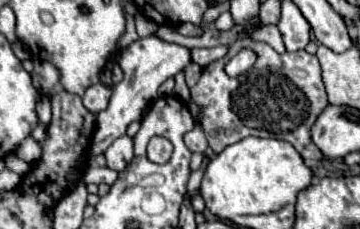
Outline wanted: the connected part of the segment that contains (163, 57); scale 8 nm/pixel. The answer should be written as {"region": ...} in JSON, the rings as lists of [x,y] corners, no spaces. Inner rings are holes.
{"region":[[[147,36],[147,38],[139,38],[133,44],[129,44],[125,50],[121,50],[117,54],[117,64],[123,70],[123,80],[113,86],[113,96],[109,100],[109,106],[97,114],[97,126],[89,144],[89,160],[103,154],[119,136],[125,134],[127,126],[133,120],[141,120],[143,114],[149,110],[149,104],[153,104],[153,100],[157,100],[157,90],[159,86],[175,76],[179,70],[183,70],[187,64],[191,62],[189,58],[189,50],[185,46],[179,44],[169,44],[163,42],[157,36]]]}

